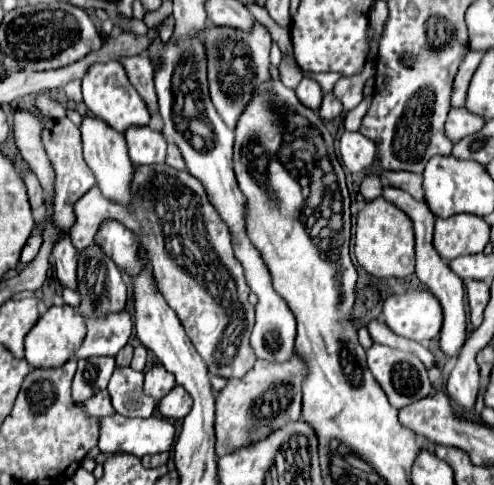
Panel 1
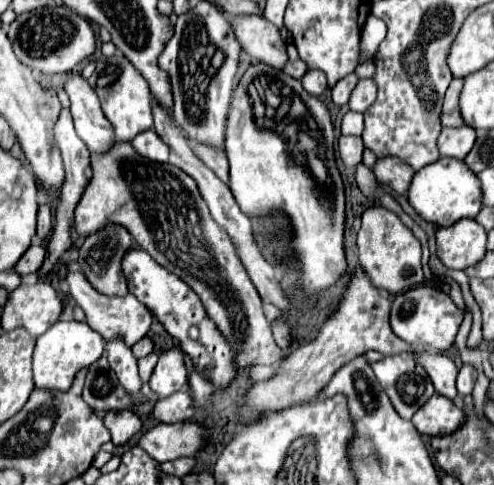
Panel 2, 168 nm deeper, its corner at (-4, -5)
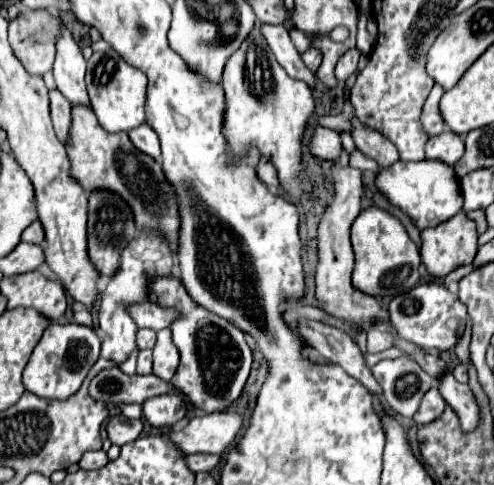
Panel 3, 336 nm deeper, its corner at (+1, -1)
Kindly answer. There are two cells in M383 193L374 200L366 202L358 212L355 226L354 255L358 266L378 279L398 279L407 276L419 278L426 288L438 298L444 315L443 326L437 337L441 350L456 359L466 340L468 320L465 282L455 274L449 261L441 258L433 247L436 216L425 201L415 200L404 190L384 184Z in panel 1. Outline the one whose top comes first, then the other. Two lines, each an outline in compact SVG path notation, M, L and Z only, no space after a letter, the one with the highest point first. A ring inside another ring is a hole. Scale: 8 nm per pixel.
M384 184L382 189L383 193L380 196L389 201L389 203L397 206L399 210L405 212L411 219L414 229L414 247L416 251L414 278L419 278L419 280L423 282L421 286L430 290L441 304L444 320L441 332L437 337L437 342L441 341L441 350L443 350L447 356L451 356L450 360L453 361L456 359L458 352L461 351L461 346L463 346L466 340L468 310L465 282L459 275L451 270L449 261L441 258L437 250L433 247L436 216L429 210L427 203L425 201L415 200L413 196L404 192L404 190L400 190L400 188L392 188L392 186Z
M379 196L366 202L358 212L355 226L354 255L358 266L378 279L413 277L416 267L414 229L409 216Z

